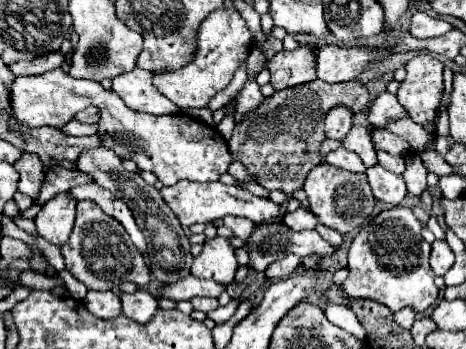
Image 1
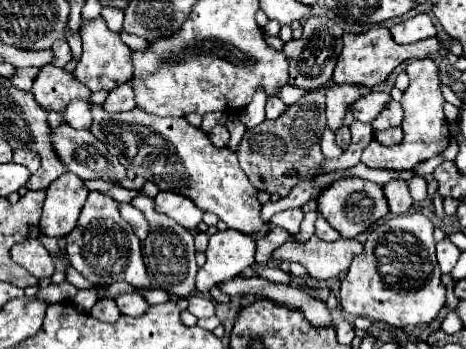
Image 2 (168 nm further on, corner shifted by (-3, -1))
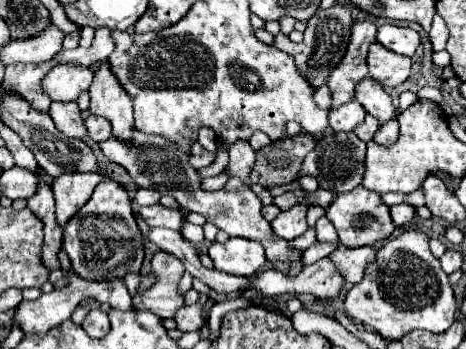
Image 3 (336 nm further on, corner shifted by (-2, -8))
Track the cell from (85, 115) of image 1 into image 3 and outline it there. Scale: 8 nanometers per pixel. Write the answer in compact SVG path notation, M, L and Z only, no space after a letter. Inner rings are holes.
M52 102L48 114L52 116L56 128L70 138L84 138L86 126L80 116L80 108L76 102Z

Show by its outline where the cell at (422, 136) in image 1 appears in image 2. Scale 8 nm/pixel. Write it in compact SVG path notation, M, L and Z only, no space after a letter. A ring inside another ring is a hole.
M391 101L383 109L383 113L371 123L371 127L373 127L375 133L391 129L391 127L399 127L399 125L403 125L403 109L401 109L401 105L397 101Z

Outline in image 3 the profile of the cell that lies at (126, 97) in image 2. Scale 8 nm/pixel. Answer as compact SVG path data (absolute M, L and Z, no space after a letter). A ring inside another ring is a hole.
M90 116L86 120L86 130L88 130L88 136L94 140L94 142L102 142L102 140L108 140L110 138L110 122L102 116Z

